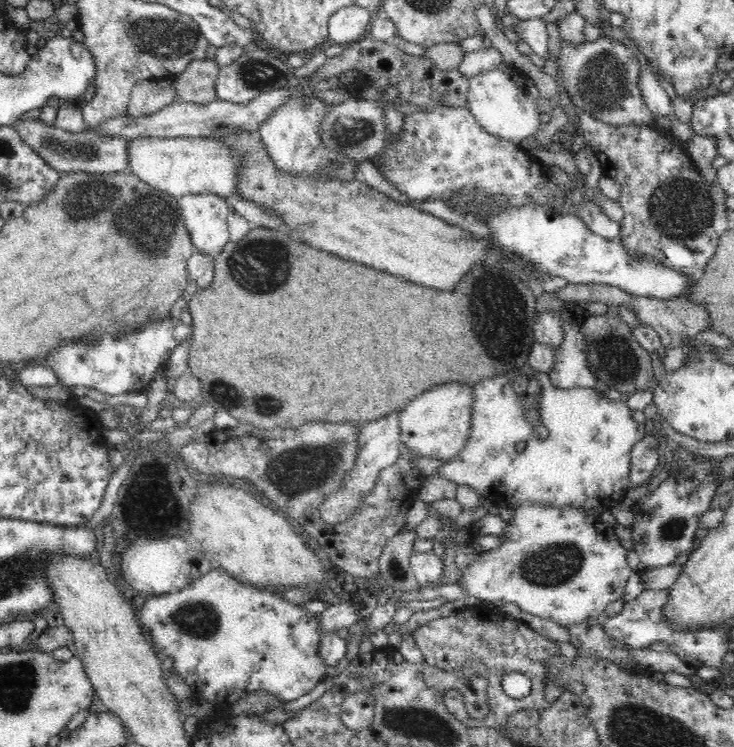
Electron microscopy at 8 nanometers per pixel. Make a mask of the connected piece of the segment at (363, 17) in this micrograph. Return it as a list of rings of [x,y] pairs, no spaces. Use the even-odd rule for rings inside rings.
[[[348,6],[338,10],[328,22],[329,41],[350,46],[363,37],[374,14],[360,6]]]

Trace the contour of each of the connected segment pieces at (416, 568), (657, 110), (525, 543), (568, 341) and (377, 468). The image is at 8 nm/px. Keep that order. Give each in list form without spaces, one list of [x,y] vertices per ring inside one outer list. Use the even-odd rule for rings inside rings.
[[[434,550],[426,552],[413,551],[410,564],[420,587],[436,587],[444,576],[444,564],[440,554]]]
[[[640,70],[640,82],[638,82],[638,86],[640,87],[644,103],[650,110],[654,123],[656,123],[657,118],[674,118],[675,113],[670,101],[671,99],[668,97],[666,90],[660,85],[656,70]]]
[[[551,504],[518,506],[514,518],[505,529],[507,539],[496,550],[478,554],[468,568],[461,569],[463,577],[459,588],[464,591],[464,595],[480,599],[482,603],[513,602],[520,607],[521,612],[530,612],[558,622],[567,629],[588,618],[600,618],[608,604],[622,599],[628,578],[633,573],[626,561],[626,550],[619,540],[611,538],[611,530],[599,518],[586,515],[580,507]]]
[[[584,314],[563,326],[564,342],[555,351],[555,363],[548,374],[556,388],[593,388],[596,384],[596,375],[586,364],[588,342],[579,327]]]
[[[398,412],[382,418],[382,420],[374,420],[368,422],[358,438],[358,458],[356,458],[356,466],[352,472],[348,472],[348,476],[344,478],[344,484],[338,492],[332,492],[326,496],[326,500],[320,507],[320,515],[322,521],[327,525],[338,525],[353,518],[357,512],[358,506],[362,504],[365,497],[375,488],[377,478],[380,472],[395,464],[400,458],[400,425]]]

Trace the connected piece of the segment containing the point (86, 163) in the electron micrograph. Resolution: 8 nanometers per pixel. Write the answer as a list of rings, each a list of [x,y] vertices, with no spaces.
[[[26,118],[14,125],[21,139],[46,161],[48,166],[61,174],[87,172],[88,174],[112,174],[112,172],[131,173],[128,167],[128,139],[102,137],[95,130],[86,128],[82,132],[68,132],[56,125],[45,124],[40,119]]]

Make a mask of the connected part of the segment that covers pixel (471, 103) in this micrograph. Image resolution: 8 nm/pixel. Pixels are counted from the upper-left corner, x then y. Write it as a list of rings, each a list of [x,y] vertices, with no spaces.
[[[503,63],[492,70],[474,75],[469,80],[467,108],[486,132],[519,144],[524,138],[536,134],[541,123],[538,110],[524,95],[524,81],[517,77],[517,69]]]

